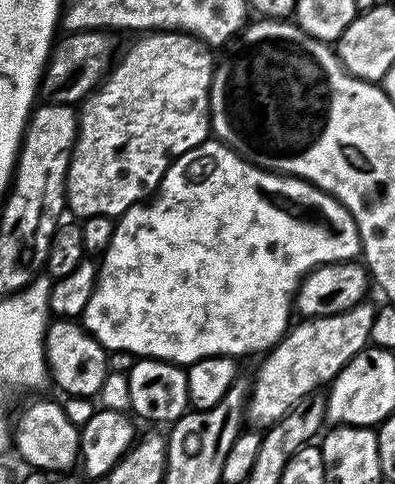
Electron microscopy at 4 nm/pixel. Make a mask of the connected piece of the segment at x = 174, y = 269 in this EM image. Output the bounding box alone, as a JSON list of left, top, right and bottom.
[97,153,360,364]

